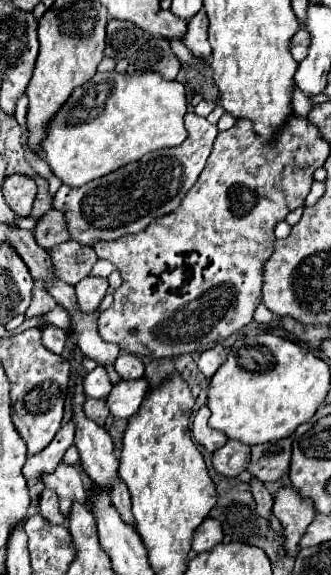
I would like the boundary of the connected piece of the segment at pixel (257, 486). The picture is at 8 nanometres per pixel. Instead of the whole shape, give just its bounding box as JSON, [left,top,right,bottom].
[251,479,273,521]

